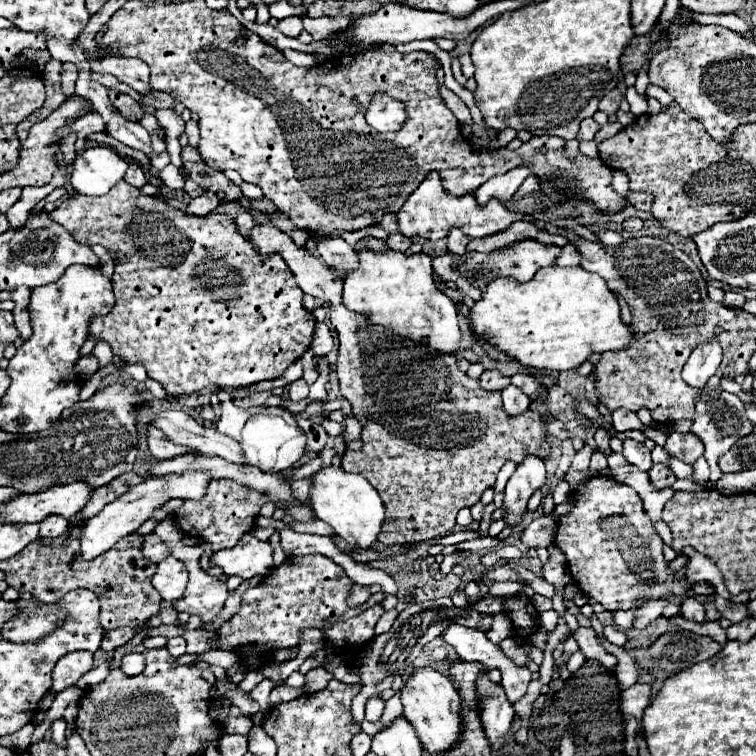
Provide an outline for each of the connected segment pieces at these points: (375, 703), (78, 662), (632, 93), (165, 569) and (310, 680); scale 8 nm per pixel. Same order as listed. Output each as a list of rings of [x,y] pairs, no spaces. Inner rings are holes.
[[[371,697],[369,701],[367,701],[367,715],[365,715],[365,719],[367,721],[371,721],[371,723],[375,723],[377,721],[377,717],[381,715],[381,711],[383,711],[383,701],[379,699],[379,697]]]
[[[75,651],[63,655],[53,671],[53,691],[63,691],[75,685],[89,669],[93,667],[93,653],[89,651]]]
[[[629,87],[629,89],[627,89],[625,99],[629,101],[631,111],[633,111],[635,115],[645,115],[645,113],[647,113],[647,97],[641,97],[641,95],[635,91],[635,87]]]
[[[167,557],[157,565],[157,573],[153,575],[153,587],[161,593],[163,601],[175,603],[183,597],[187,587],[187,569],[175,557]]]
[[[317,667],[317,669],[313,669],[313,671],[309,671],[309,673],[305,675],[305,685],[303,685],[303,689],[305,689],[307,693],[319,691],[319,689],[325,689],[329,681],[331,681],[331,675],[329,675],[325,669]]]

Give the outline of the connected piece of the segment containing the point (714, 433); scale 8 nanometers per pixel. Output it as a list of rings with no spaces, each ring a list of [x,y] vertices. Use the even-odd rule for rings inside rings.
[[[711,391],[711,393],[701,395],[701,399],[699,399],[691,431],[703,441],[705,459],[711,467],[711,481],[717,481],[721,475],[721,469],[719,469],[721,455],[725,451],[729,451],[737,443],[737,439],[749,435],[753,431],[753,423],[745,417],[745,407],[737,395],[731,395],[727,391]]]

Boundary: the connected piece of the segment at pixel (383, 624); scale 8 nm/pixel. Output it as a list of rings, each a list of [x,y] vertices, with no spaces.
[[[391,609],[391,611],[385,611],[385,613],[381,615],[381,619],[379,619],[377,627],[375,627],[375,635],[379,635],[379,633],[385,633],[385,631],[389,631],[395,619],[397,619],[397,609]]]

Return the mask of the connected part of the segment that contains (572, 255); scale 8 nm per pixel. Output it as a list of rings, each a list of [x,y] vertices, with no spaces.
[[[569,243],[561,249],[561,255],[557,257],[557,265],[579,265],[579,259],[581,259],[579,249]]]

